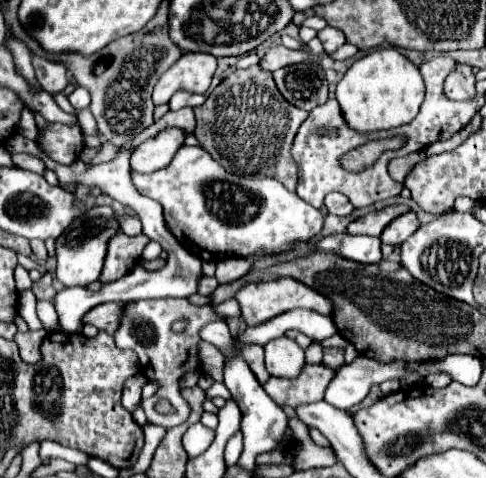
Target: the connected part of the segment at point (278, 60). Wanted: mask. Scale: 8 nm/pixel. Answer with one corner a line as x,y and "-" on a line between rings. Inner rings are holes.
277,45
277,47
271,47
259,61
259,67
265,69
265,71
277,71
281,67
287,67
287,65
293,65
293,63
301,63
301,61
307,61
307,53
305,51
291,51
283,45

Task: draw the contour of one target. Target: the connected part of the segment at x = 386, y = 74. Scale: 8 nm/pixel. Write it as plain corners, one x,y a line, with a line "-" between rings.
377,49
357,59
345,77
337,83
337,101
343,117
359,133
393,129
415,119
425,97
425,83
419,67
397,49

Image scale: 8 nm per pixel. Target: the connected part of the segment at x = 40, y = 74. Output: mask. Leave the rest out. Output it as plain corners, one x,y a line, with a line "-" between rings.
33,57
33,67
35,67
35,75
37,81
41,83
41,87
47,93
57,93
63,91
67,87
67,69
63,63
57,61
47,61
43,57

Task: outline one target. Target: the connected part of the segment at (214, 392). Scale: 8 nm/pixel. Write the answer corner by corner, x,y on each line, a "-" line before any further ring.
215,382
208,390
205,391
205,393
207,399
222,397
224,399
231,400
231,394
223,382

